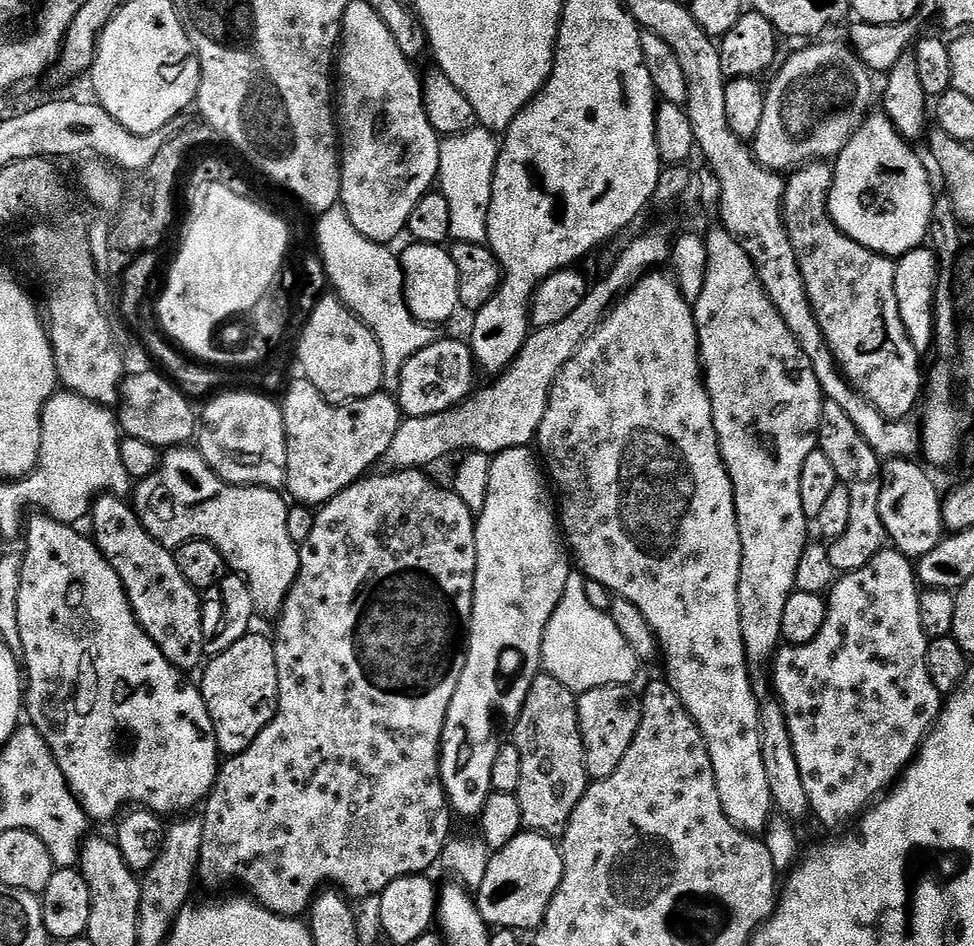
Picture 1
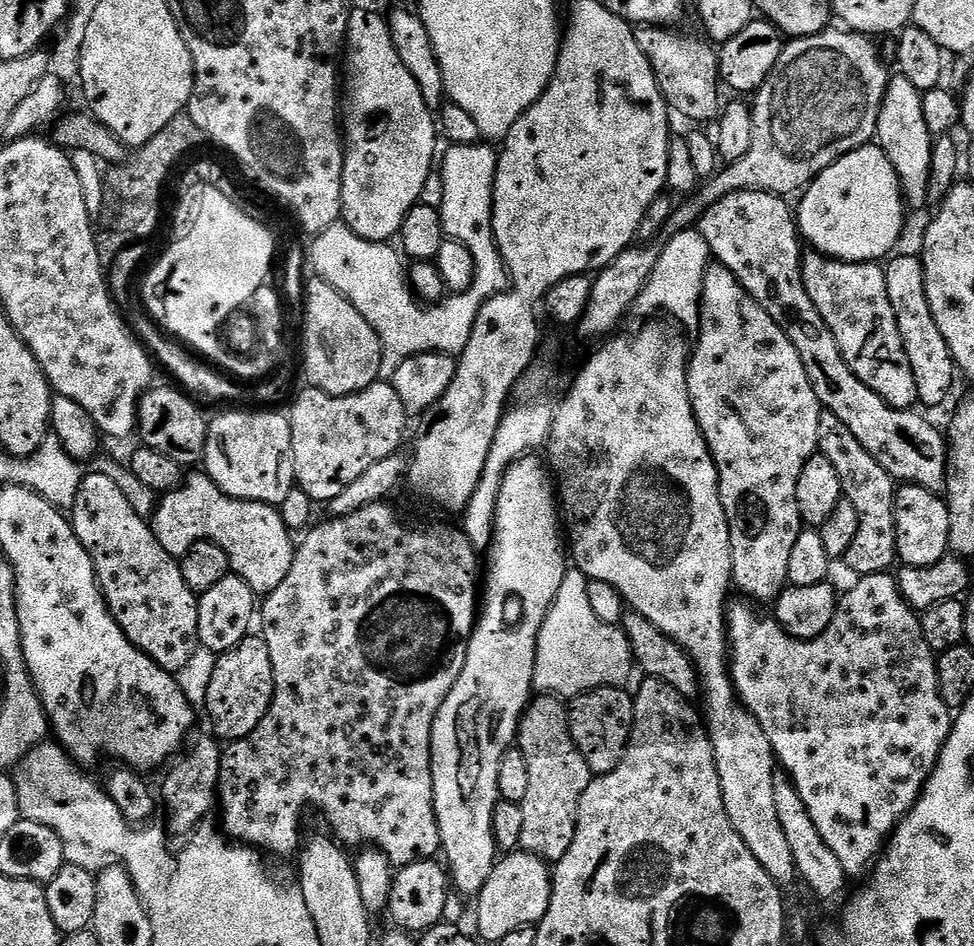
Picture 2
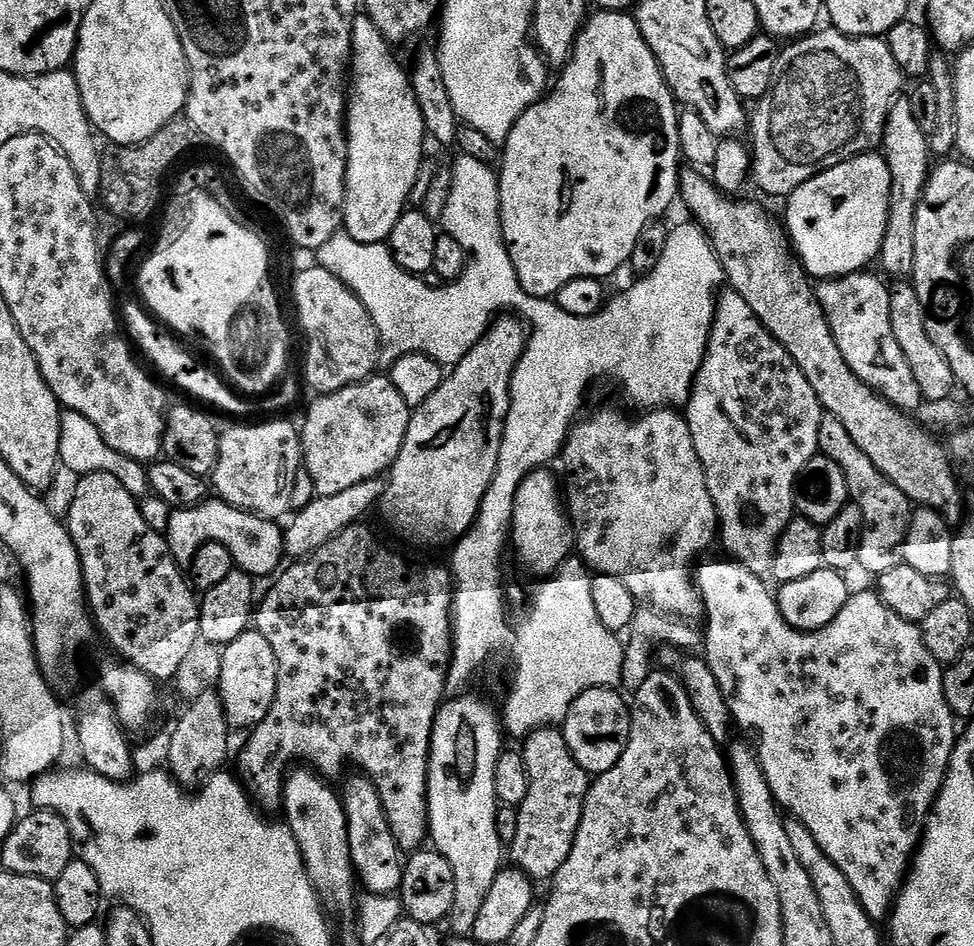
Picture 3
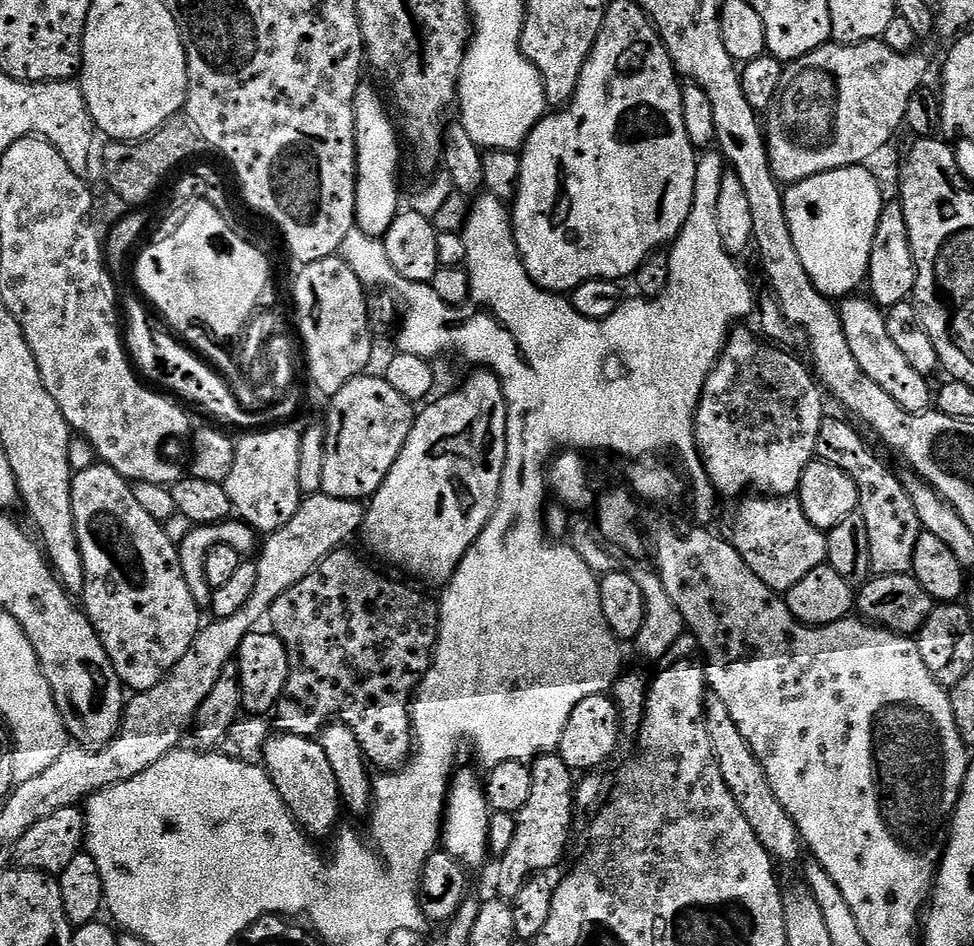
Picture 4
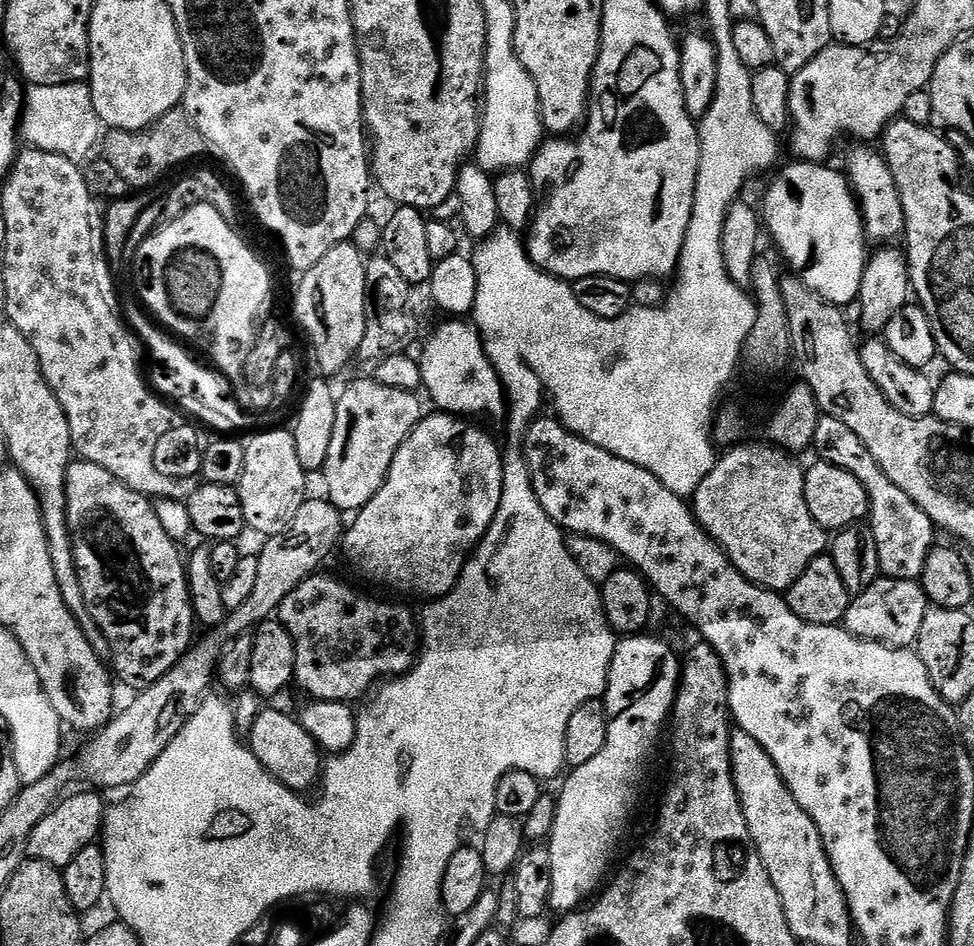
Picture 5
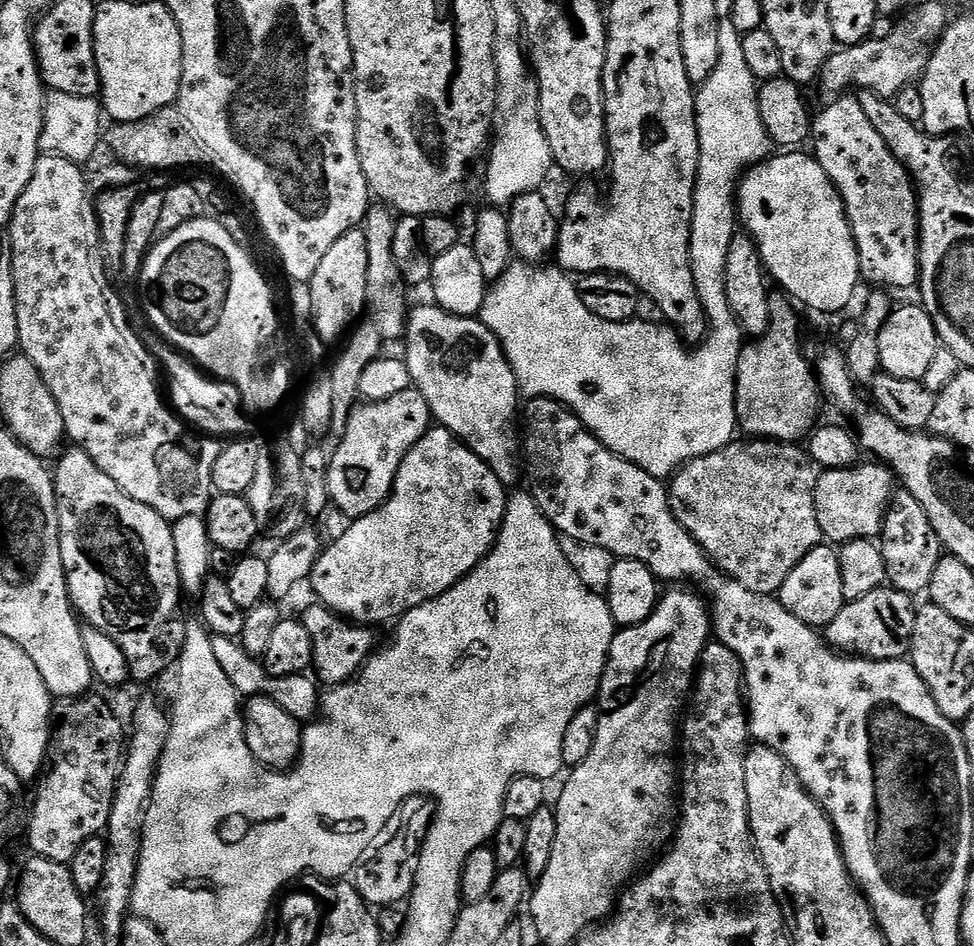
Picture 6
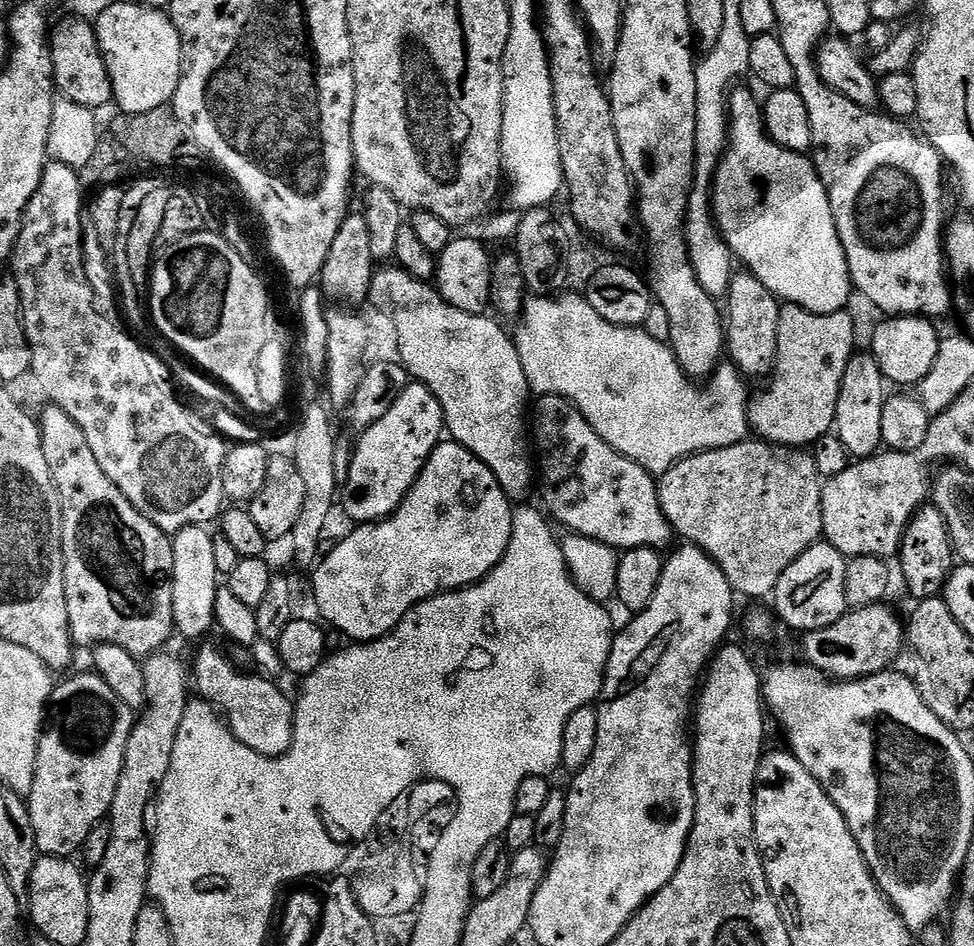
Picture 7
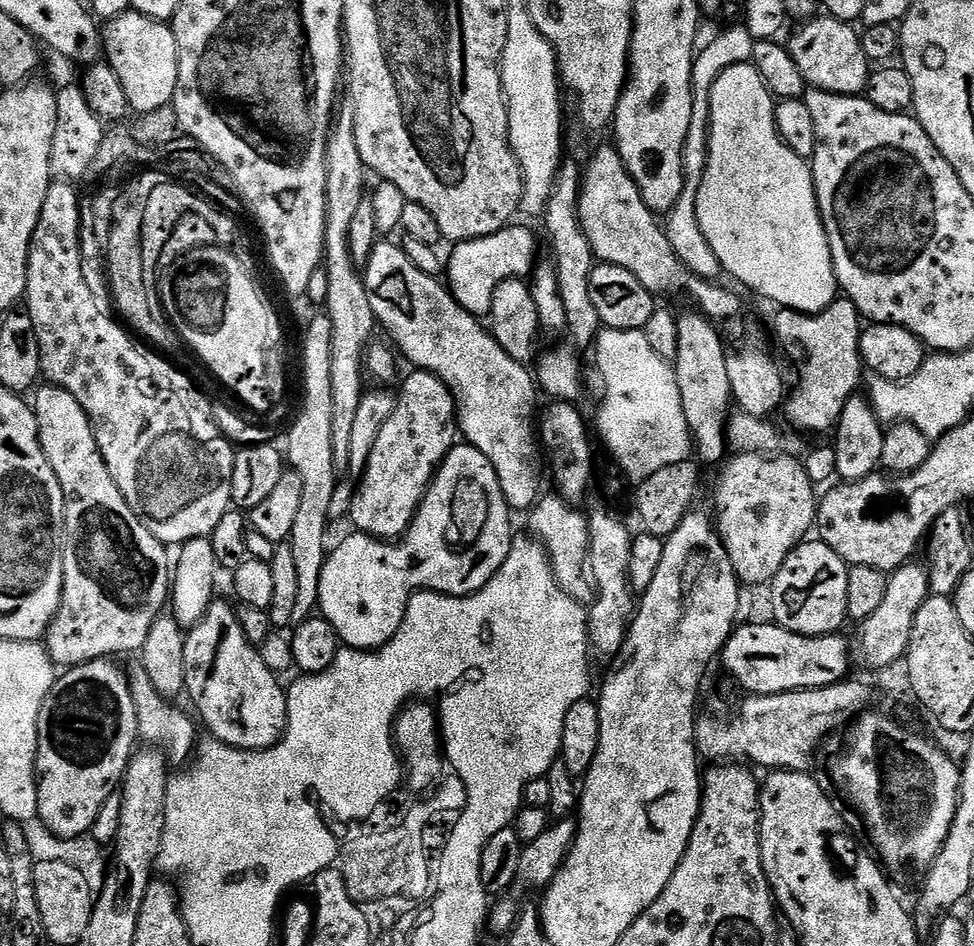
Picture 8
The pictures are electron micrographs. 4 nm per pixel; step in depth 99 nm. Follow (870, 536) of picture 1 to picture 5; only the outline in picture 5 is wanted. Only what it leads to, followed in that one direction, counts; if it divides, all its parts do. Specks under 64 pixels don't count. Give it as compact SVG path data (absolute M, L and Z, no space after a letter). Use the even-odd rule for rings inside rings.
M821 415L818 430L814 430L812 448L820 455L817 457L823 463L838 466L838 470L846 470L846 474L854 474L854 478L862 482L868 495L866 520L878 546L881 573L889 580L919 581L920 575L924 573L926 558L934 547L932 539L938 536L938 529L926 510L922 510L918 502L914 502L914 498L909 498L899 486L890 482L890 478L886 478L882 466L874 462L874 457L870 455L870 450L866 450L862 438L858 438L858 434L850 430L850 426L838 422L838 418Z

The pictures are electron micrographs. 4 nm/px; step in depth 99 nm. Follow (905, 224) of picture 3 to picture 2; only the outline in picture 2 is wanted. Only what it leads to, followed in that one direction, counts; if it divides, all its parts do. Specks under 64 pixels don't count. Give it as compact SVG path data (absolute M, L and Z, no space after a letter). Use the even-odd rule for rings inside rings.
M896 74L888 81L888 89L882 98L882 110L878 114L878 126L876 127L875 139L880 148L896 166L900 174L902 187L906 193L906 200L909 205L916 208L929 207L928 202L928 179L932 173L932 146L934 137L930 134L930 126L926 126L926 114L923 113L924 93L910 82L910 78Z

